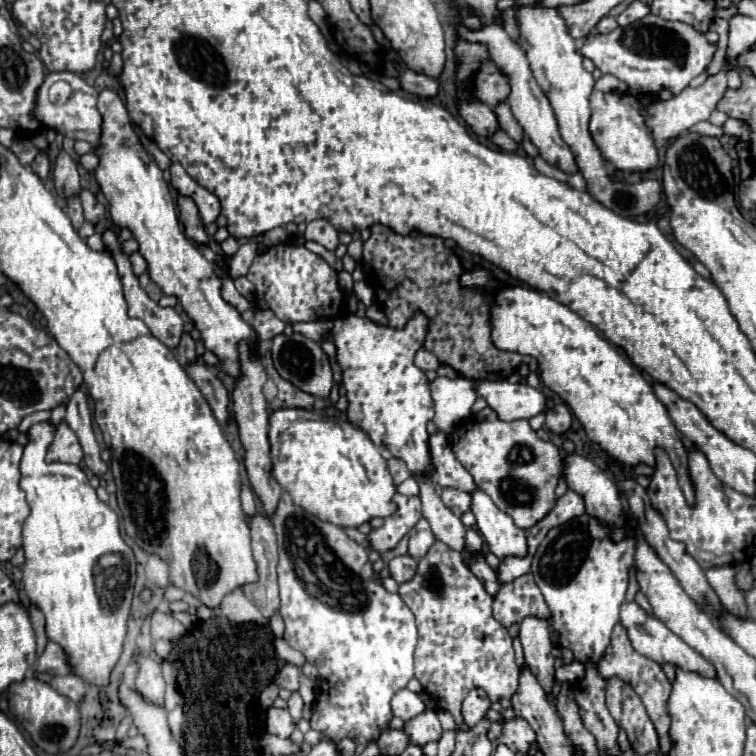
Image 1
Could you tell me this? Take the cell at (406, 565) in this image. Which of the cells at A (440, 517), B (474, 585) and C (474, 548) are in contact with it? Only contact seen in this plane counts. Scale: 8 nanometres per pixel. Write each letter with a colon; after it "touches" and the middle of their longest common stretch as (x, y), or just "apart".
A: apart
B: touches (413, 575)
C: apart

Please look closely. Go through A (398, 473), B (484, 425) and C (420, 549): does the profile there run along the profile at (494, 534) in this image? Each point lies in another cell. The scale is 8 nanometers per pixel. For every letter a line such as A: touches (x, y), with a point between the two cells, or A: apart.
A: apart
B: touches (501, 510)
C: apart

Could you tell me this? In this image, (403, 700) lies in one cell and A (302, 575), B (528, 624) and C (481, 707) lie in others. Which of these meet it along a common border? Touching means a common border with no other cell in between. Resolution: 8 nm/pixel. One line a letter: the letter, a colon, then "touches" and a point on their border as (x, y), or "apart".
A: touches (392, 698)
B: apart
C: apart

